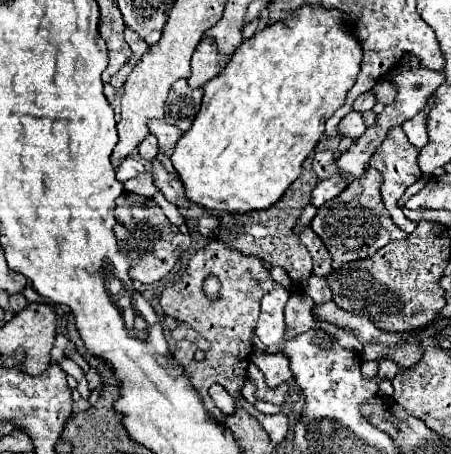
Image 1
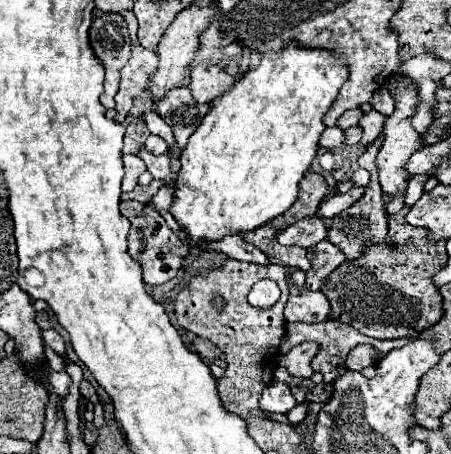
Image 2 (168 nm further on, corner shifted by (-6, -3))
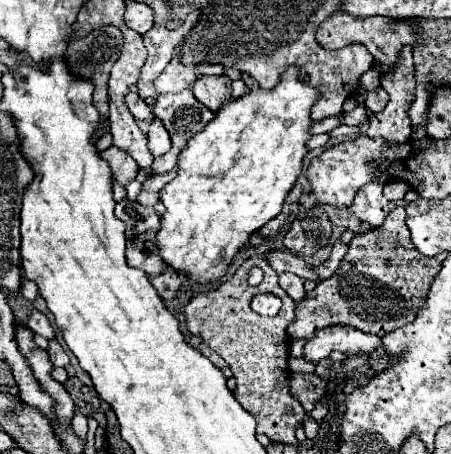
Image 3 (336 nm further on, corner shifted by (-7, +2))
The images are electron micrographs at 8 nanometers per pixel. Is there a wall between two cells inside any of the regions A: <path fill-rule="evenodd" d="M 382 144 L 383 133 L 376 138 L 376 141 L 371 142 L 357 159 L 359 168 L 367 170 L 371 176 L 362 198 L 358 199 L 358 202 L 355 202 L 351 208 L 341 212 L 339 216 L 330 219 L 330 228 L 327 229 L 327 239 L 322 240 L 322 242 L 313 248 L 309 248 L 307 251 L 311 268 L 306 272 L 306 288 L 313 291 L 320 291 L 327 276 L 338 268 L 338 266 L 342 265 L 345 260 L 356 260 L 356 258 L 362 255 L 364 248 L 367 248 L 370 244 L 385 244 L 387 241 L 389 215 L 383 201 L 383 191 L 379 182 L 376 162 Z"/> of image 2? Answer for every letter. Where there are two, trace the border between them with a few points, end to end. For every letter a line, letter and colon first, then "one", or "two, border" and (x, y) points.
A: two, border (326, 239), (329, 239), (347, 259)

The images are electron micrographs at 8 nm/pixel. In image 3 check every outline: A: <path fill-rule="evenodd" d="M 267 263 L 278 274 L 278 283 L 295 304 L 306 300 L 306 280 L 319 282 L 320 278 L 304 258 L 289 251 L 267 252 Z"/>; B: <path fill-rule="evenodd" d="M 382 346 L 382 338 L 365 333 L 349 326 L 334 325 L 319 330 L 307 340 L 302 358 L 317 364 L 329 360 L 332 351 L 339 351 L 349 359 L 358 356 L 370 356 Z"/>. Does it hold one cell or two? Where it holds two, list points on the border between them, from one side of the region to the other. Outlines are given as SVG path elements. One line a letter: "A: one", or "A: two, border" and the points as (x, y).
A: two, border (277, 273), (290, 271), (305, 280)
B: one

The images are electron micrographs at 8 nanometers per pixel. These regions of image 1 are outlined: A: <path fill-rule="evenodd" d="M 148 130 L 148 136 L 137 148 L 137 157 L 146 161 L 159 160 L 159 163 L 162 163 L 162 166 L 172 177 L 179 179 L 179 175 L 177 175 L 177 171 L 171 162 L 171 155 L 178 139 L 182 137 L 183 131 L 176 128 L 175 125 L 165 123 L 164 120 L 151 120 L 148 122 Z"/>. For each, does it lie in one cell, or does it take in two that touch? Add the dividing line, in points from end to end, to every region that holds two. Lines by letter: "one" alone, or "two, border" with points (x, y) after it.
A: two, border (149, 134), (156, 139), (158, 150), (155, 158)

